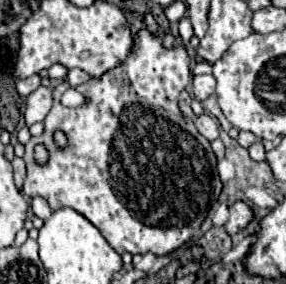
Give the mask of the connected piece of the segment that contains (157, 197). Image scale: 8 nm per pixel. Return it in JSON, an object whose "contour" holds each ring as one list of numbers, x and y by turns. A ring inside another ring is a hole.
{"contour":[[139,31,129,57,115,69,107,71,99,79,89,79,79,85,77,91,85,95,85,103,69,109,61,103,61,95,69,89,67,81,61,81,53,89,53,109,45,117,45,131,39,137,31,137,25,145,27,179,23,193,27,197,43,197,51,209,71,207,87,217,107,239,117,253,155,253,169,255,179,249,201,227,207,211,221,193,221,179,217,175,217,159,209,141,195,129,193,121,187,121,177,107,179,93,191,83,191,59,185,47,165,49,161,39,149,31],[53,131,65,131,69,145,57,149,53,143],[35,145,45,145,49,161,39,165,35,161]]}

